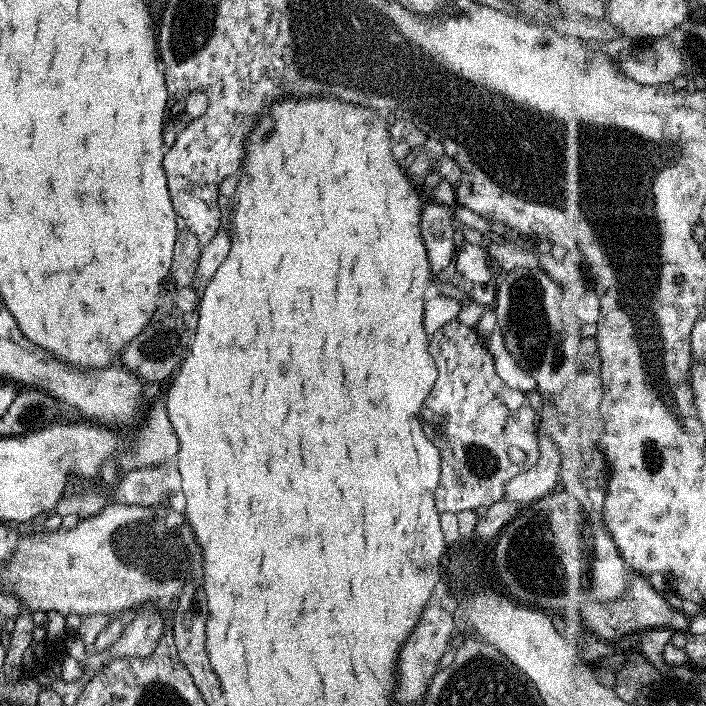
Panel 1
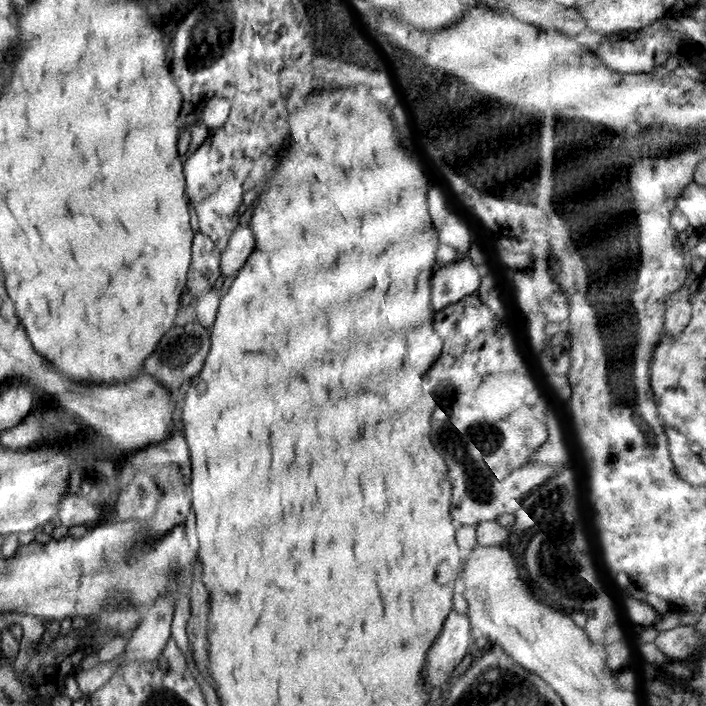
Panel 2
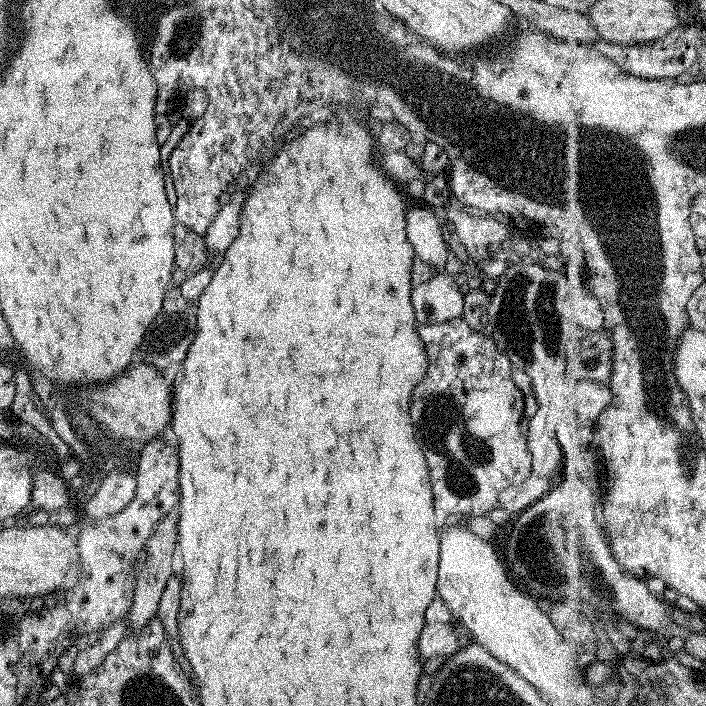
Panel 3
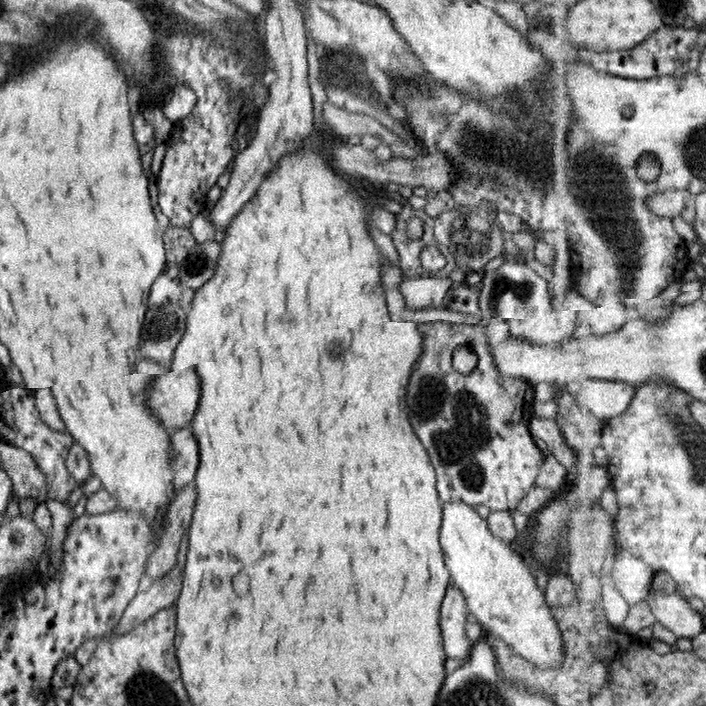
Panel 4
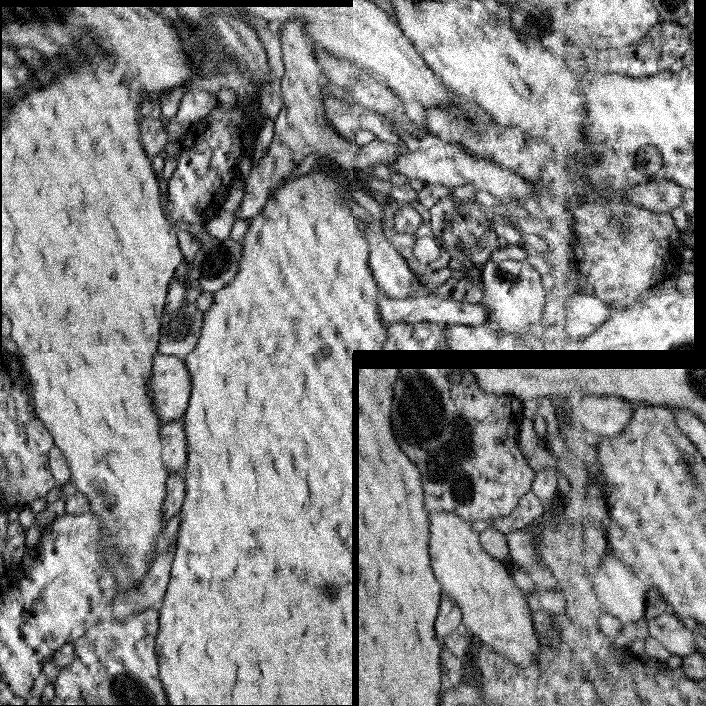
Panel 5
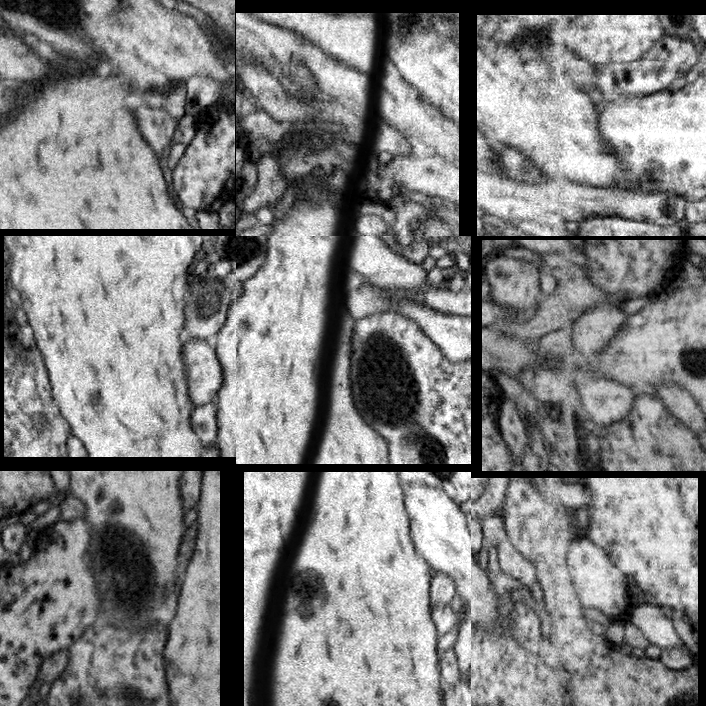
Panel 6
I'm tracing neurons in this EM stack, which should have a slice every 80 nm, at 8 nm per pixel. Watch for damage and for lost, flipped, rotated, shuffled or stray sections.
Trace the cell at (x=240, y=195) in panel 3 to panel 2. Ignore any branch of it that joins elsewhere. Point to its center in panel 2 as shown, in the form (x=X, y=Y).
(x=234, y=258)

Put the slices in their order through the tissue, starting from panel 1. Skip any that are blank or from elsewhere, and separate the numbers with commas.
1, 2, 3, 4, 5, 6

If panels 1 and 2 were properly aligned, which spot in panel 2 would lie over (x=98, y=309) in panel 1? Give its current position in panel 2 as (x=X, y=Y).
(x=114, y=319)

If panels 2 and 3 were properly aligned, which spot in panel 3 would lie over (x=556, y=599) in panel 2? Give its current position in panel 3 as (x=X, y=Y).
(x=529, y=593)

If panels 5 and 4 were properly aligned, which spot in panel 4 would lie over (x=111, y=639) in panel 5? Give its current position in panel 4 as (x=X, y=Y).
(x=124, y=638)

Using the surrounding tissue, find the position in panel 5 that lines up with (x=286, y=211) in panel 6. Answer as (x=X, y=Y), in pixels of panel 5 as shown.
(x=274, y=200)

